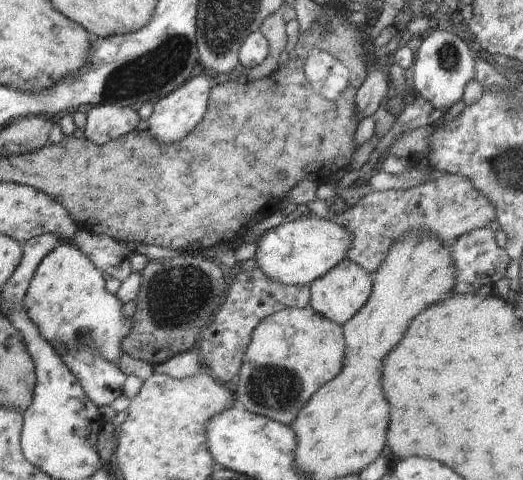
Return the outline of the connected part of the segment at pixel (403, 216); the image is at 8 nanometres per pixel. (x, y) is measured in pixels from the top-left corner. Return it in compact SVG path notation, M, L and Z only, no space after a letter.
M438 175L421 186L406 191L373 191L362 196L352 207L335 214L331 221L344 226L353 237L346 258L373 274L384 262L390 246L409 231L435 233L451 244L461 235L489 226L496 220L496 208L463 175Z

